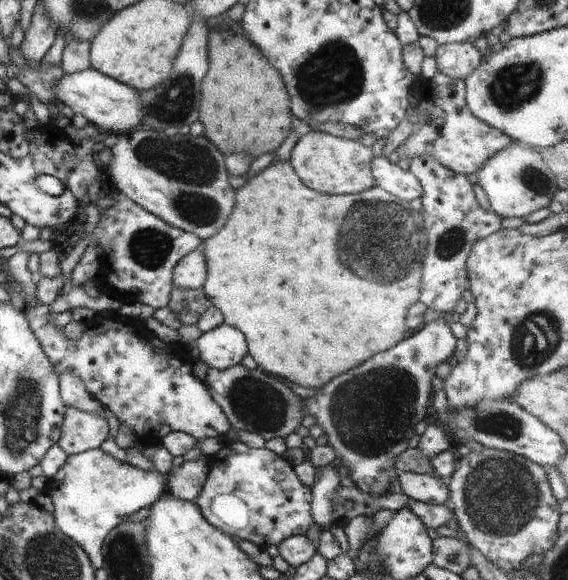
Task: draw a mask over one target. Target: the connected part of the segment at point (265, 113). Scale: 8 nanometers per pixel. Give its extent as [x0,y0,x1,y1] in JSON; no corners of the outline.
[198,18,293,160]

